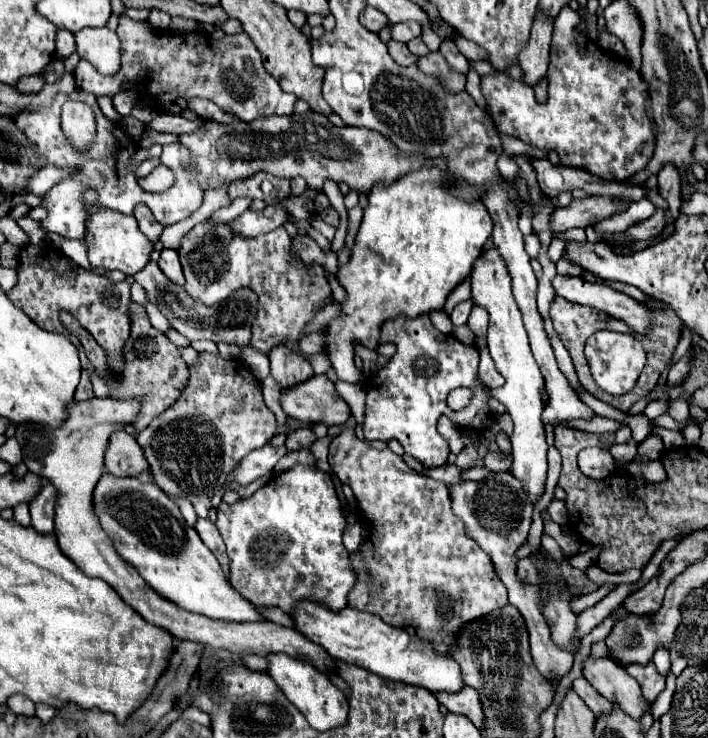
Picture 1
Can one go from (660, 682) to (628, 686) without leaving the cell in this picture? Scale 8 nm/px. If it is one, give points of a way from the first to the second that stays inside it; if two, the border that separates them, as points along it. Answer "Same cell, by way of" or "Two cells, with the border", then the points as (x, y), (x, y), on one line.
Two cells, with the border (626, 668), (629, 674), (640, 684), (642, 695), (650, 703), (653, 703)

